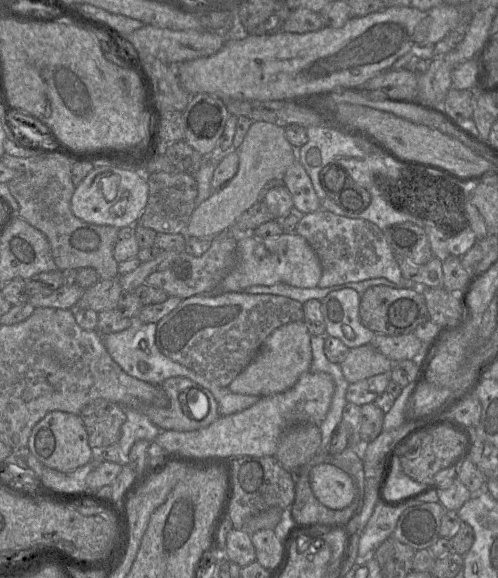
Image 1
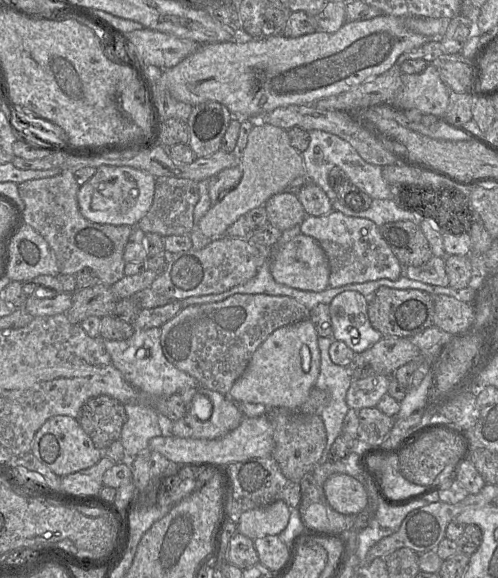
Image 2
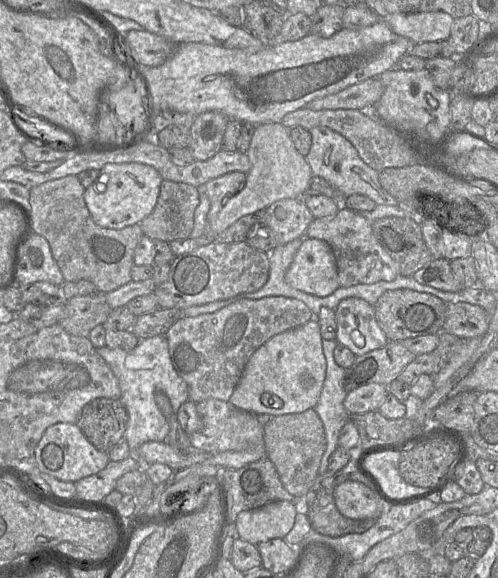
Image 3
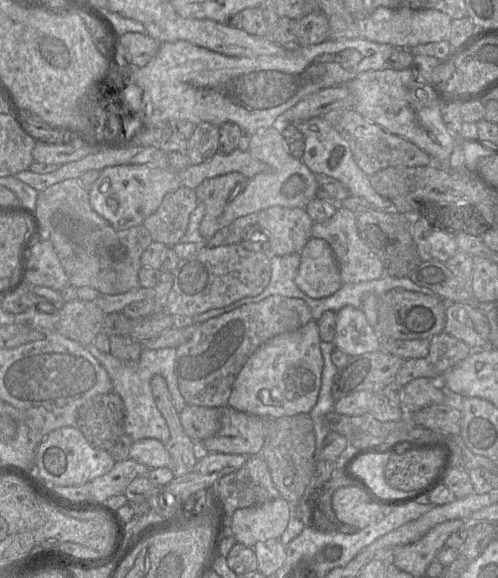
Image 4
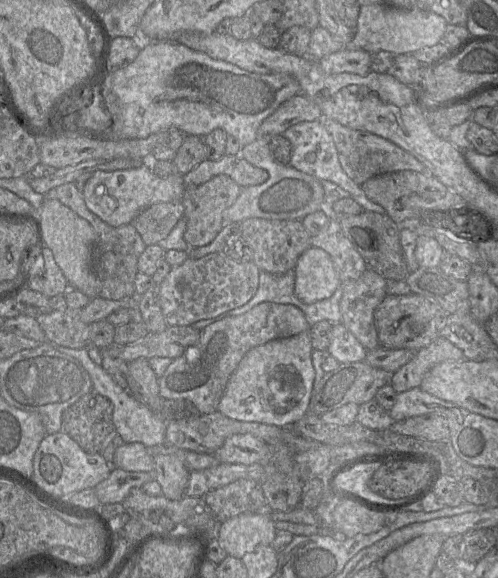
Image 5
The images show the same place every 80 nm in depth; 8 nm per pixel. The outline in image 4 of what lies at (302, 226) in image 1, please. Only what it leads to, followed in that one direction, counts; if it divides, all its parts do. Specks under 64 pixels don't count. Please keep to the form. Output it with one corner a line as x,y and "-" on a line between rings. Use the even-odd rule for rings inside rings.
339,206
337,212
329,221
313,225
312,237
325,240
331,246
338,262
343,285
389,277
383,258
360,238
354,212

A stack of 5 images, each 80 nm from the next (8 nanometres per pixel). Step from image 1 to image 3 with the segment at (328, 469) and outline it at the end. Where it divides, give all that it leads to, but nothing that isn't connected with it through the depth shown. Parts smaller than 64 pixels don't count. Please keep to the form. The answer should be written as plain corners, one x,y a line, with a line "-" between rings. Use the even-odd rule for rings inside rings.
346,480
334,489
338,511
354,520
377,520
387,507
386,503
370,487
354,480

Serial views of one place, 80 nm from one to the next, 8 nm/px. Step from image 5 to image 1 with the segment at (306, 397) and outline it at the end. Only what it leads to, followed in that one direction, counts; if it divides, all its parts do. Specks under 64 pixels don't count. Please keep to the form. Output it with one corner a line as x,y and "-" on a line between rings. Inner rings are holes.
303,321
291,322
274,330
264,341
249,365
230,383
229,389
236,394
265,397
283,393
294,386
298,378
309,371
312,363
311,335

